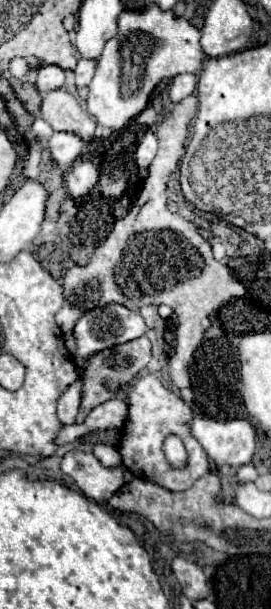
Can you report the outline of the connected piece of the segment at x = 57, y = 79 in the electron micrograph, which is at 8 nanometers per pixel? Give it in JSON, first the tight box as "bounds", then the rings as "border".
{"bounds":[35,65,65,93],"border":[[[43,65],[39,67],[39,77],[35,87],[39,89],[39,93],[47,93],[53,89],[59,89],[65,81],[65,71],[57,65]]]}

